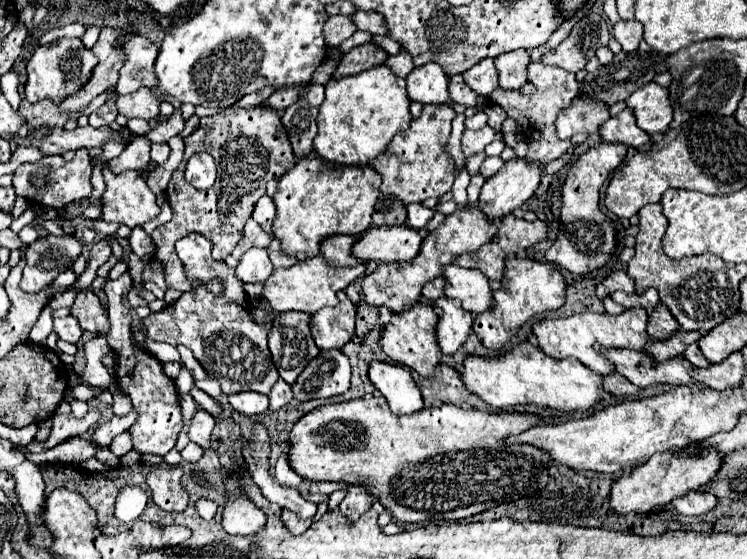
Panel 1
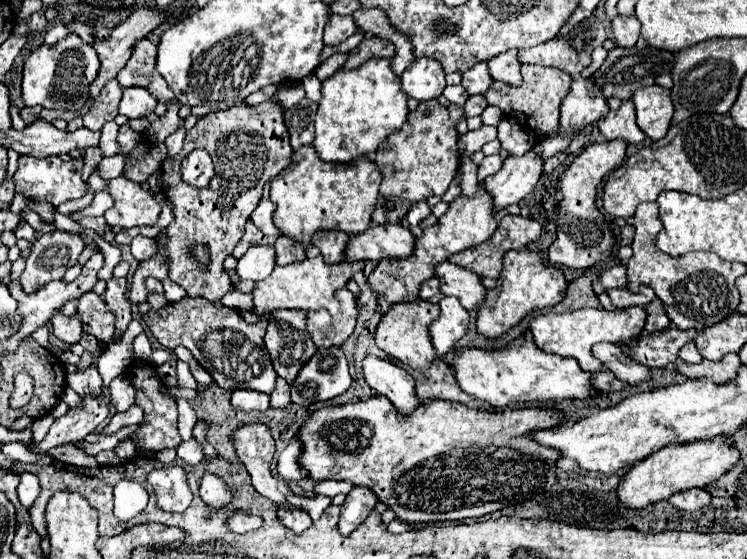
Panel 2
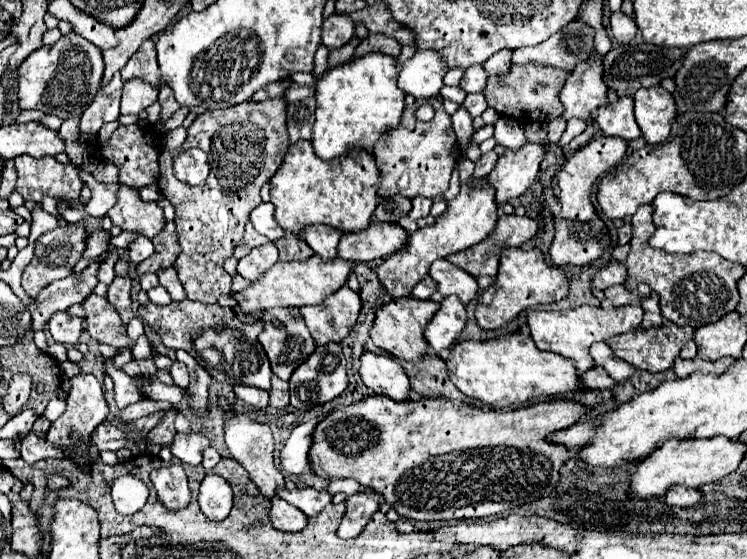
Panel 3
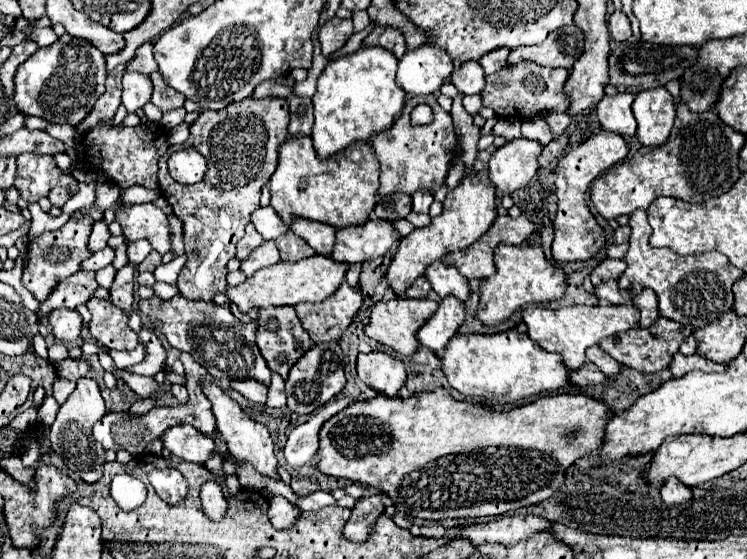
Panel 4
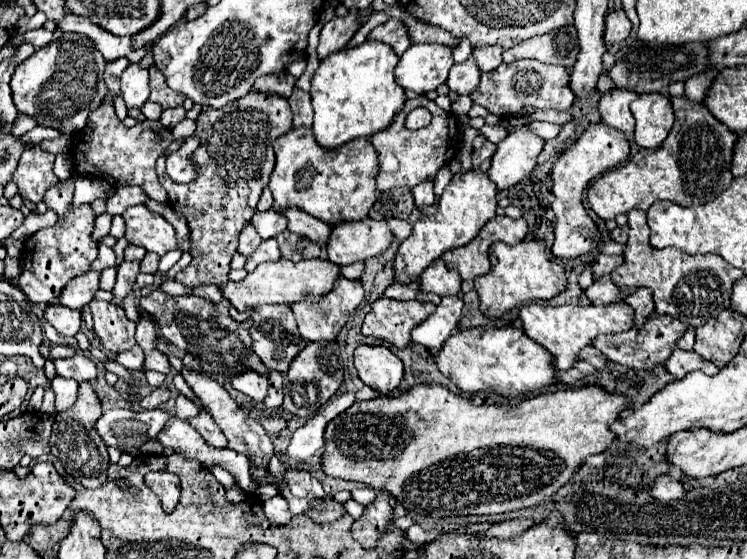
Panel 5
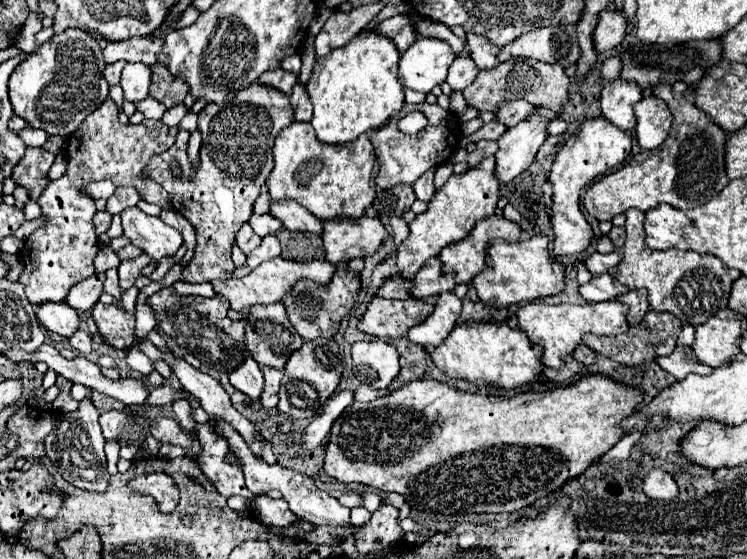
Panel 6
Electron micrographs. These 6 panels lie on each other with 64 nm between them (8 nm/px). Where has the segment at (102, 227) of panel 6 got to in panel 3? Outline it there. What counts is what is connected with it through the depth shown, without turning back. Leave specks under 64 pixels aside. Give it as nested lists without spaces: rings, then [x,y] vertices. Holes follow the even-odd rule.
[[[98,230],[89,235],[83,257],[92,258],[106,252],[109,248],[111,235],[104,230]]]

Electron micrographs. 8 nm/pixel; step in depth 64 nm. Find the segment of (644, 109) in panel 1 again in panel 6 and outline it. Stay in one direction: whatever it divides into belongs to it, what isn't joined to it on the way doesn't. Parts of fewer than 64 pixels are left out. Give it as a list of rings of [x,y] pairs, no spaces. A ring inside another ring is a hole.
[[[646,94],[640,102],[634,104],[636,114],[636,140],[644,150],[658,148],[672,124],[672,112],[664,100],[654,94]]]

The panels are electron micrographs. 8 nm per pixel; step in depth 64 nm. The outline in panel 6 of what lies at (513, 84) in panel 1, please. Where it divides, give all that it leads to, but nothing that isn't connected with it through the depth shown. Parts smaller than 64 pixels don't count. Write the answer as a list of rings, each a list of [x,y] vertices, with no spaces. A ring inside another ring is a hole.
[[[466,34],[468,36],[468,46],[470,46],[470,58],[476,62],[476,66],[480,70],[490,70],[494,66],[498,66],[498,52],[500,48],[496,48],[494,44],[488,44],[488,40],[484,40],[484,36],[476,36],[476,34]]]

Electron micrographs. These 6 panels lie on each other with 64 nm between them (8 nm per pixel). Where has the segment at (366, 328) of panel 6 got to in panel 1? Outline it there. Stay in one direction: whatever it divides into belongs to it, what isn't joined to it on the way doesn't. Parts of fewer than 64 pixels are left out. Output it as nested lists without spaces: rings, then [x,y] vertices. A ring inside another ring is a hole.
[[[418,302],[408,312],[402,312],[400,316],[394,316],[390,320],[390,324],[382,330],[382,338],[380,338],[382,350],[394,362],[416,370],[420,376],[424,376],[424,378],[432,376],[432,372],[436,370],[436,366],[442,362],[442,356],[444,356],[442,350],[438,348],[438,336],[436,336],[438,320],[440,320],[438,308]]]

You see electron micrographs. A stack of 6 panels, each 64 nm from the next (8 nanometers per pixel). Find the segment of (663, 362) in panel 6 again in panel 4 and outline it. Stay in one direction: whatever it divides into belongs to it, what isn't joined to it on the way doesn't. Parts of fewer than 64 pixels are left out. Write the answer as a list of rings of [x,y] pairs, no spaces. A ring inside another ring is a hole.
[[[678,352],[678,354],[674,356],[674,360],[672,360],[672,366],[670,366],[674,378],[682,378],[684,374],[688,374],[688,372],[694,370],[694,368],[698,368],[698,370],[702,370],[702,372],[724,372],[724,370],[728,368],[728,364],[710,362],[710,360],[706,360],[706,358],[698,356],[698,354],[682,356],[682,354]]]

